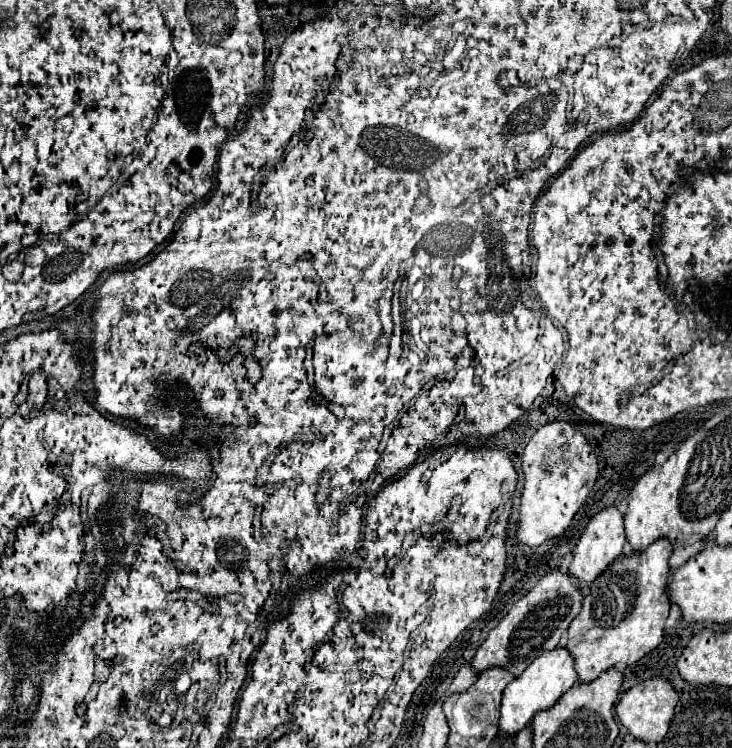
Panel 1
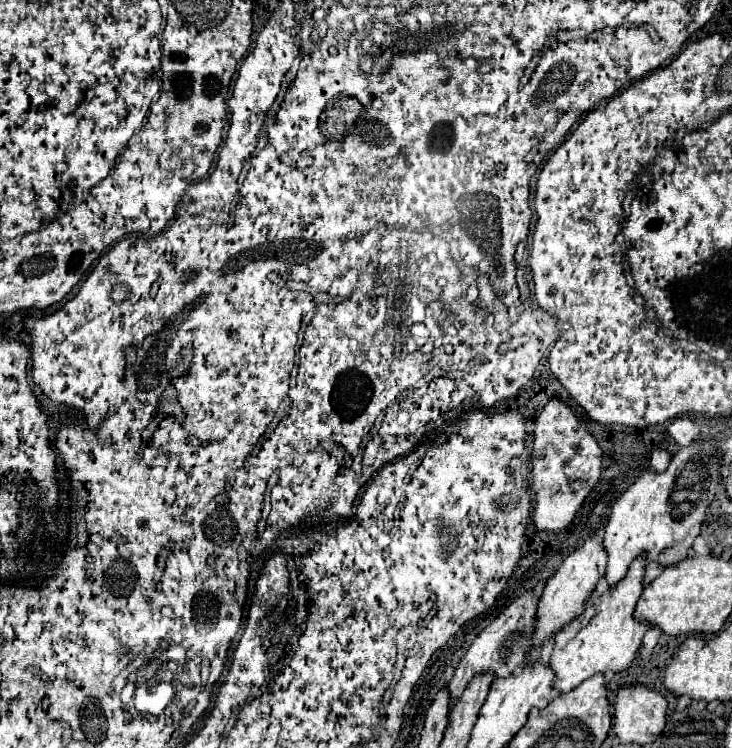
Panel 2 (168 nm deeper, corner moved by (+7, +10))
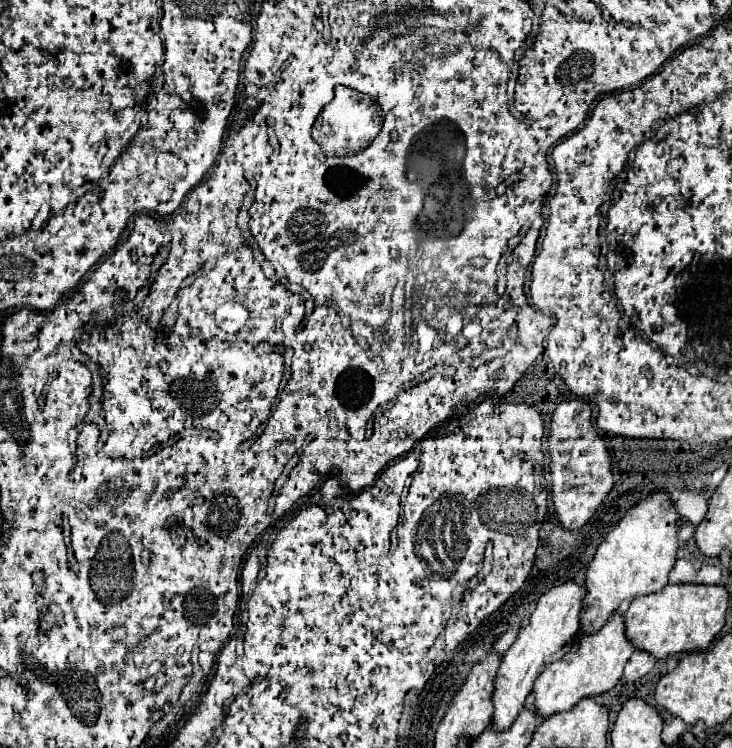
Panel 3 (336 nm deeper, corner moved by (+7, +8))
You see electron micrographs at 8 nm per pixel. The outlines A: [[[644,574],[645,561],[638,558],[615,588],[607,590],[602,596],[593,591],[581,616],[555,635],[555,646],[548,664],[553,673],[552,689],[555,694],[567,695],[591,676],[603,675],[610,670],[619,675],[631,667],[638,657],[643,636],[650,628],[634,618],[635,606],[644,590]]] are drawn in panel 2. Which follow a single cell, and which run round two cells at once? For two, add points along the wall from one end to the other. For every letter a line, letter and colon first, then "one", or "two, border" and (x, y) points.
A: one

